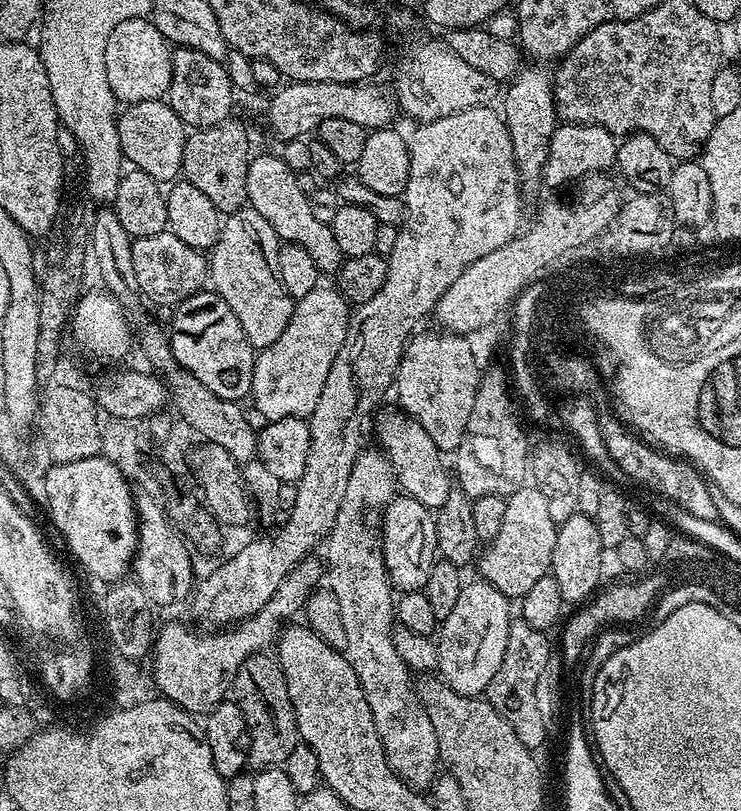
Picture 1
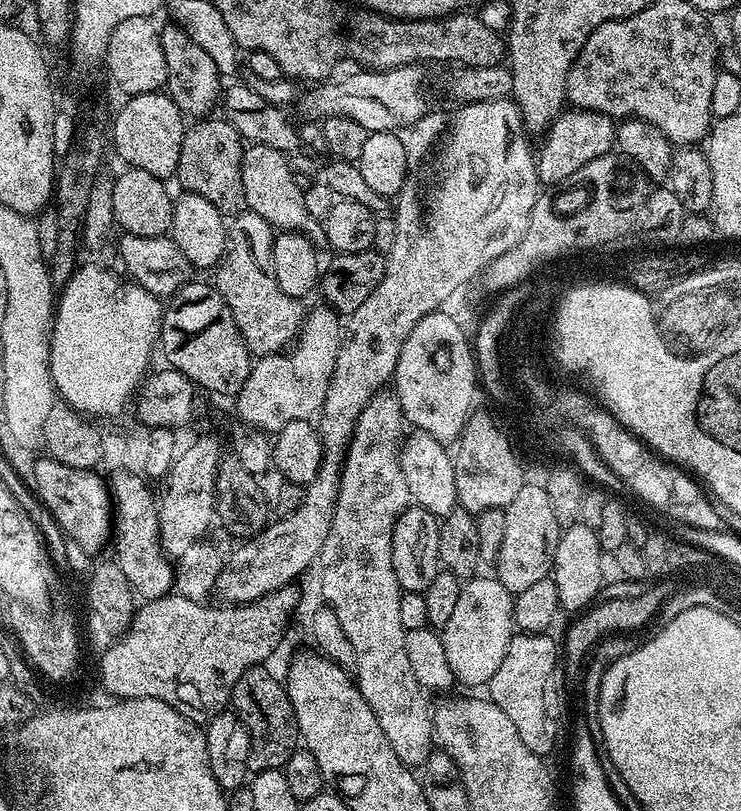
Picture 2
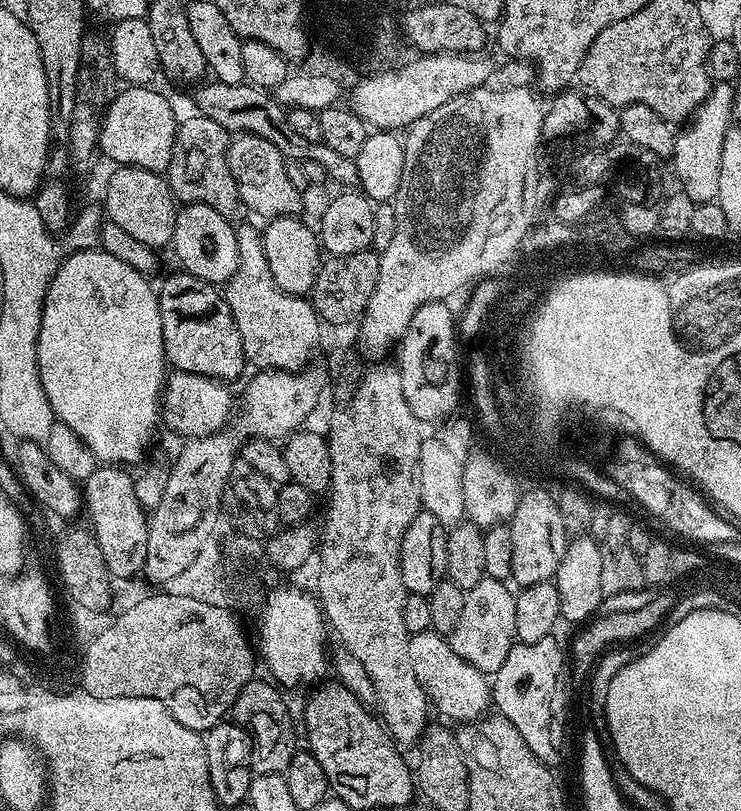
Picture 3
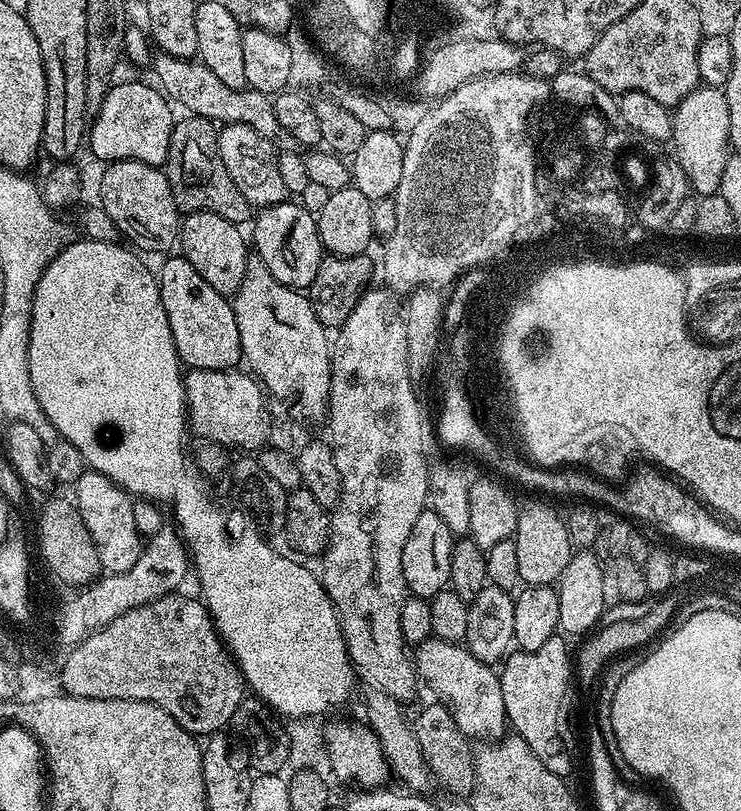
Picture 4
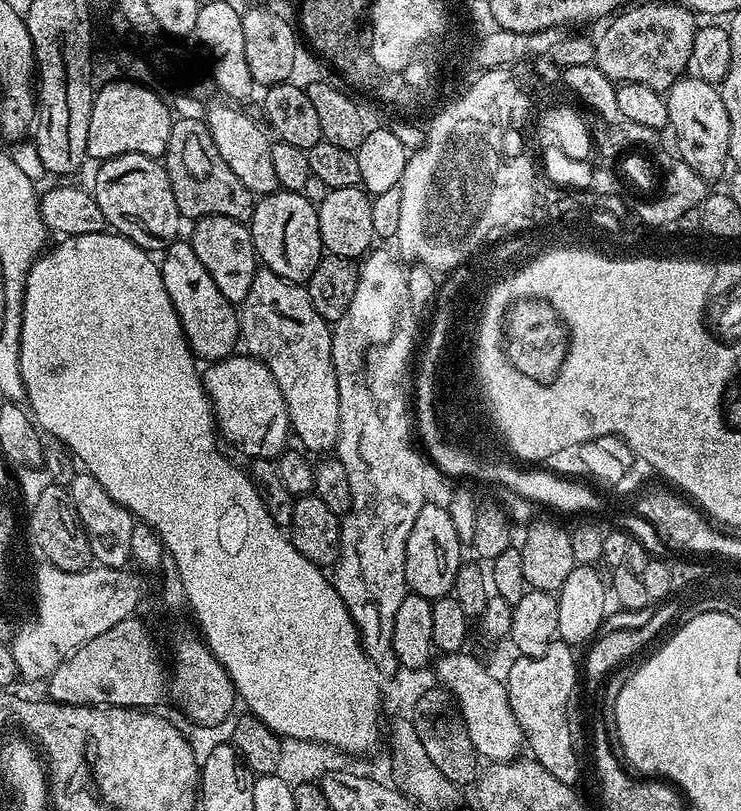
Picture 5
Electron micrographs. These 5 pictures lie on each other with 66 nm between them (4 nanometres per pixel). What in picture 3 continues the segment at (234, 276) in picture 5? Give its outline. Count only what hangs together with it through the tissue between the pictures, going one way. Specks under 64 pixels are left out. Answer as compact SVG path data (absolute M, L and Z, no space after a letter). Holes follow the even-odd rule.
M186 204L177 211L170 248L176 251L177 265L183 271L207 284L223 286L238 270L238 238L233 221L222 218L210 206Z

